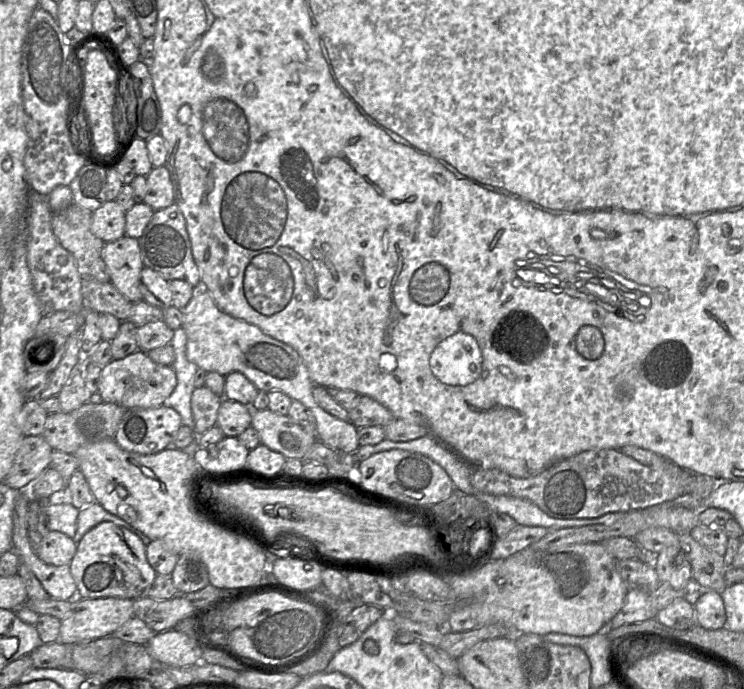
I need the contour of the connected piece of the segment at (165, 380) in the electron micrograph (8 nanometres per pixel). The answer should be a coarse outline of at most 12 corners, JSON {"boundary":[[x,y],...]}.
{"boundary":[[138,350],[102,369],[97,395],[126,409],[164,405],[172,366]]}

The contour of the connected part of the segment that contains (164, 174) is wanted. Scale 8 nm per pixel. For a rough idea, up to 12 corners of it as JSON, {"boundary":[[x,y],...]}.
{"boundary":[[165,165],[153,167],[143,203],[154,211],[174,203]]}

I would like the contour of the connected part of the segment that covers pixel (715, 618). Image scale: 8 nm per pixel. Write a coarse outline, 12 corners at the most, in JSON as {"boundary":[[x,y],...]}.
{"boundary":[[704,589],[694,608],[698,625],[724,627],[720,592]]}

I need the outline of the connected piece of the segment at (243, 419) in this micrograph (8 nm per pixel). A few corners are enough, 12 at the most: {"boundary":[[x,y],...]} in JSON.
{"boundary":[[223,398],[217,426],[237,437],[252,421],[252,409]]}

